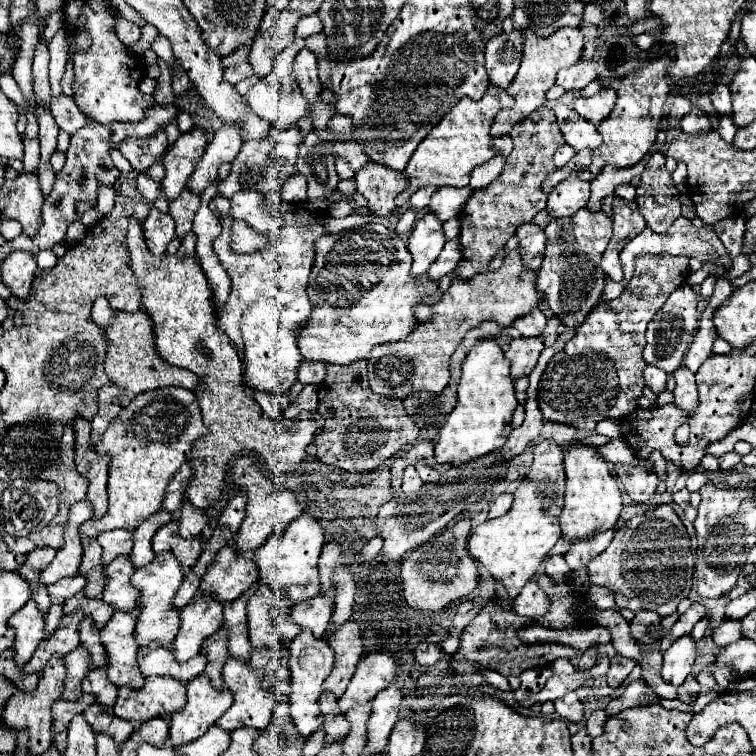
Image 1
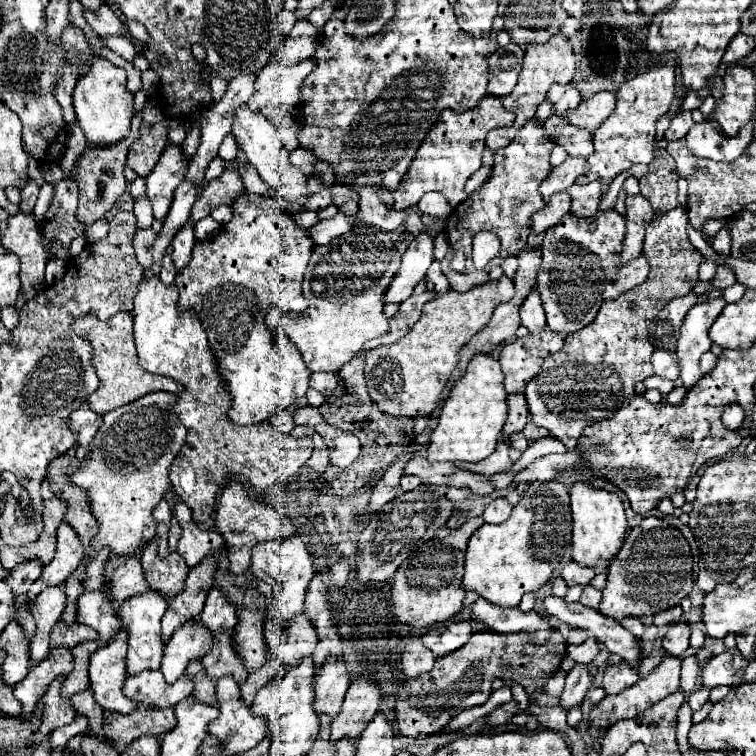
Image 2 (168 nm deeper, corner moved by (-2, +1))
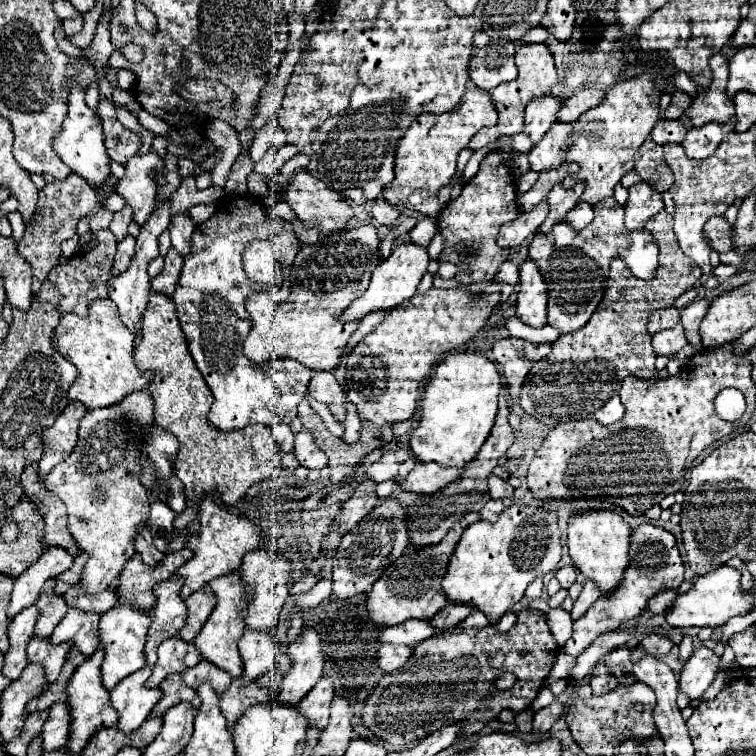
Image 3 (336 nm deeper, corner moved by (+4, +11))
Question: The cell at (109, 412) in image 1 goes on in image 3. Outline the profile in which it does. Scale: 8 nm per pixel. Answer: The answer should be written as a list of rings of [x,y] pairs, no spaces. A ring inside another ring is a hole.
[[[70,401],[68,407],[56,417],[54,425],[50,425],[44,431],[44,435],[42,435],[44,455],[38,461],[40,477],[46,477],[60,461],[64,461],[68,457],[68,453],[72,453],[72,449],[76,445],[80,419],[84,417],[86,411],[88,409],[84,405],[80,405],[78,401]]]

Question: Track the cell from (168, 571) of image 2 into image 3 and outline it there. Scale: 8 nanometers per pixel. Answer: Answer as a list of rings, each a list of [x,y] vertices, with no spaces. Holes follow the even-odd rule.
[[[184,549],[184,551],[176,551],[176,553],[166,553],[164,559],[160,561],[160,565],[144,565],[144,561],[140,561],[140,555],[136,553],[122,569],[120,573],[120,583],[118,583],[118,599],[120,603],[126,605],[134,605],[138,609],[152,609],[152,605],[156,603],[154,597],[154,585],[170,579],[176,569],[188,561],[194,553]]]

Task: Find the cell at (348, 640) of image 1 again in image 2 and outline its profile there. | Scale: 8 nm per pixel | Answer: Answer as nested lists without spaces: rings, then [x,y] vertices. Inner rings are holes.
[[[328,659],[328,663],[322,665],[320,675],[314,683],[314,711],[316,715],[328,715],[334,719],[342,707],[342,699],[346,695],[346,689],[350,687],[350,677],[346,673],[344,661]]]

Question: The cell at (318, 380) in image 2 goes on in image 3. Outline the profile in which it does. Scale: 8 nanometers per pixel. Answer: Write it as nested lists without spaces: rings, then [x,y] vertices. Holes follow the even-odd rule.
[[[314,371],[310,385],[308,385],[308,393],[316,401],[328,403],[330,411],[336,415],[336,419],[344,421],[346,409],[344,409],[344,401],[342,401],[342,387],[338,385],[336,377],[330,371]]]

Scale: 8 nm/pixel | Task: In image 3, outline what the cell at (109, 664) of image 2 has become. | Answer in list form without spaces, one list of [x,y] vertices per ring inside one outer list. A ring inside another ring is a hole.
[[[100,649],[94,651],[92,657],[86,657],[84,663],[74,671],[74,675],[66,687],[70,717],[72,717],[70,743],[66,745],[66,749],[70,749],[72,753],[80,753],[96,729],[100,729],[104,725],[108,725],[108,727],[116,725],[116,709],[112,709],[110,693],[104,689],[104,685],[100,685],[100,661],[104,661],[102,657],[104,657],[104,653],[100,653]]]

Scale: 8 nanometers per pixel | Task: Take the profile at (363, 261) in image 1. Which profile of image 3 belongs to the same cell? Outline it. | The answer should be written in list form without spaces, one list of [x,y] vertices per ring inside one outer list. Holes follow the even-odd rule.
[[[364,223],[356,229],[332,233],[314,245],[302,245],[292,265],[292,293],[282,303],[272,303],[264,291],[246,301],[252,319],[252,331],[244,341],[244,355],[262,365],[272,359],[290,357],[316,371],[332,371],[340,363],[350,335],[360,323],[342,323],[340,313],[364,293],[372,269],[380,263],[378,229]],[[358,241],[358,247],[354,247]]]

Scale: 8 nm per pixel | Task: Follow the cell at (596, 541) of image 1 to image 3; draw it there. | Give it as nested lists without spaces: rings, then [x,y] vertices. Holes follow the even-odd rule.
[[[564,565],[556,571],[556,579],[560,581],[560,587],[568,589],[576,581],[576,569],[572,565]]]

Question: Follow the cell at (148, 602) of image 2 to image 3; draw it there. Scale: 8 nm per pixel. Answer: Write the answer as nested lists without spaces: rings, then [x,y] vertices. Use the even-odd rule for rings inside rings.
[[[120,603],[100,617],[100,625],[98,625],[100,645],[106,651],[104,663],[102,663],[102,683],[106,689],[112,689],[118,681],[122,681],[130,673],[146,665],[144,645],[146,645],[146,633],[150,623],[152,623],[150,611],[140,611],[140,609],[134,609],[132,605],[120,605]]]

